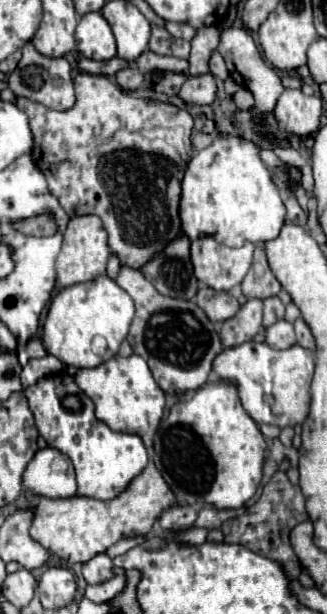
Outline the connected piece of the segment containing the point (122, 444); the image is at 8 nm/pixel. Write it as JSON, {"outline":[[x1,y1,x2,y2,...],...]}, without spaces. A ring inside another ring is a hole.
{"outline":[[69,374,45,376,37,384,25,388,25,398,29,400,31,412,35,414,35,424,37,424,39,434,47,440,47,444,51,448,57,448,59,452,63,452,71,458,71,462,75,466,77,486,79,486,81,496,89,496,89,498,97,498,97,500,111,500,117,494,121,494,127,488,127,484,147,466,149,456,147,456,147,448,145,448,141,436,127,434,127,432,115,432,105,422,97,420,91,398,75,384,73,376,69,376]]}

